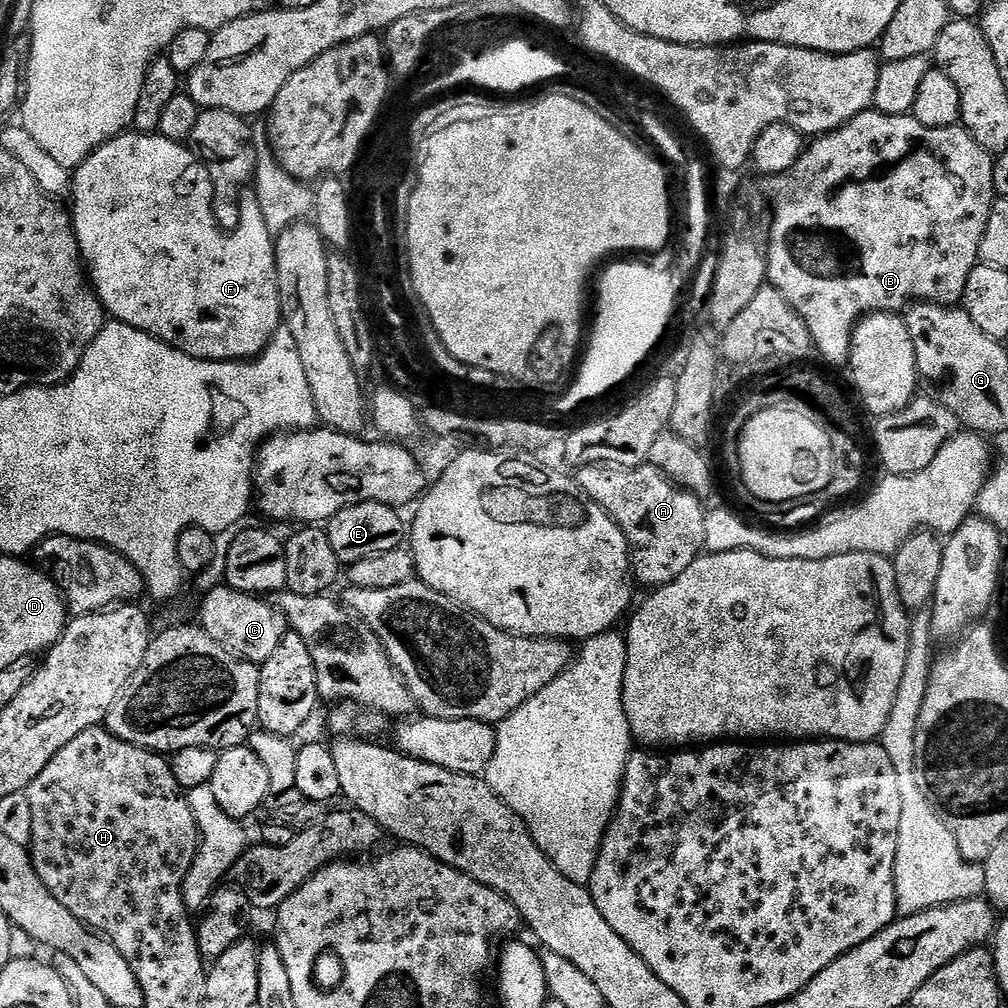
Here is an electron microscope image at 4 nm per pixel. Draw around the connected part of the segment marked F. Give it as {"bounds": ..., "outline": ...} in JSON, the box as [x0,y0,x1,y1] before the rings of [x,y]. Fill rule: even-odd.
{"bounds":[70,130,282,362],"outline":[[[125,130],[114,140],[108,140],[102,148],[96,148],[80,163],[78,171],[71,177],[70,215],[72,229],[80,243],[80,255],[86,265],[90,283],[104,305],[105,313],[113,321],[129,324],[186,354],[199,360],[234,360],[237,362],[255,358],[264,351],[264,347],[272,340],[272,334],[282,324],[280,311],[280,287],[274,275],[274,240],[266,234],[264,216],[258,211],[255,203],[248,202],[240,208],[240,221],[236,224],[232,236],[223,236],[216,229],[216,216],[208,212],[208,188],[210,177],[203,171],[199,163],[194,162],[191,155],[184,156],[183,147],[177,141],[163,138],[146,138],[145,133]]]}

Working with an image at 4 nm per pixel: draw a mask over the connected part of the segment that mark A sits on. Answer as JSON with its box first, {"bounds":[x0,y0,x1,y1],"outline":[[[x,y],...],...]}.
{"bounds":[574,462,706,589],"outline":[[[645,462],[638,468],[617,468],[591,464],[574,472],[576,484],[589,498],[598,502],[622,530],[632,553],[632,575],[649,584],[649,589],[674,582],[686,566],[705,551],[706,508],[701,497],[667,480],[658,469]]]}

